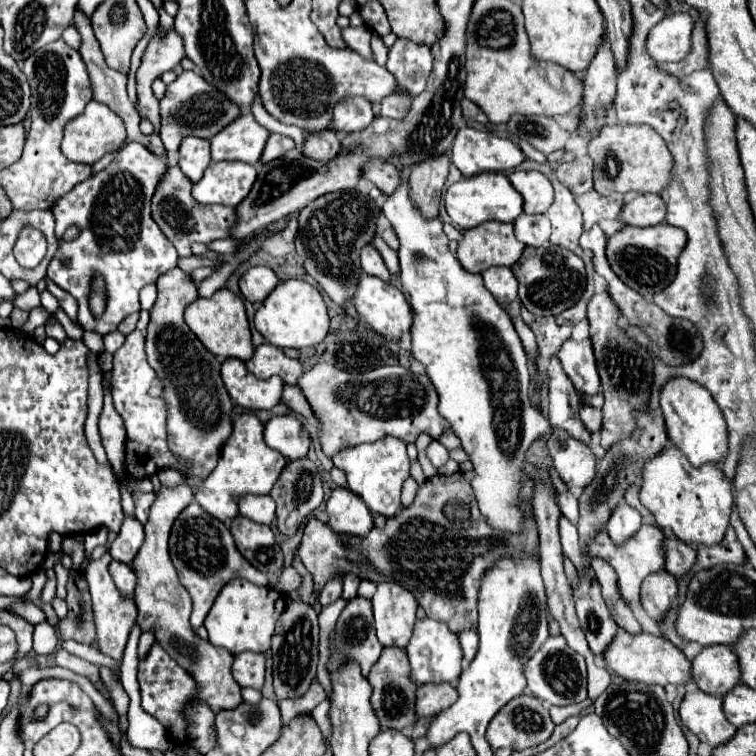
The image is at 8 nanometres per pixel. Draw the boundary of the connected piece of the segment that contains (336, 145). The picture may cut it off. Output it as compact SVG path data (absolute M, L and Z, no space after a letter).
M324 131L324 133L318 133L318 135L308 135L304 139L304 147L302 147L302 153L306 157L312 157L316 161L330 161L334 159L334 155L338 153L340 149L340 139L338 135L334 135L334 131Z

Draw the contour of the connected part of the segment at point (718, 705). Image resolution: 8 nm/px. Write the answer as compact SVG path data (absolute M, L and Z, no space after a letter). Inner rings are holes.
M700 689L684 695L678 713L682 725L710 747L724 745L736 735L736 727L724 717L722 699Z

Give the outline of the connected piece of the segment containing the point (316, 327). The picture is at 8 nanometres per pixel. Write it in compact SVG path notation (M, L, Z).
M288 279L280 281L274 291L264 299L262 307L256 311L254 325L256 329L276 347L312 347L318 345L326 333L328 333L328 313L326 313L326 303L322 295L318 293L316 287L312 287L306 281L300 279Z

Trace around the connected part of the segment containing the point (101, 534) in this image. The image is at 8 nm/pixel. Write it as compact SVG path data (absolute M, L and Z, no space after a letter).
M104 527L91 532L97 533L86 533L84 535L85 559L82 563L82 571L85 571L87 565L89 564L91 560L90 555L93 549L99 545L104 544L105 540L108 541L108 530L104 529Z

